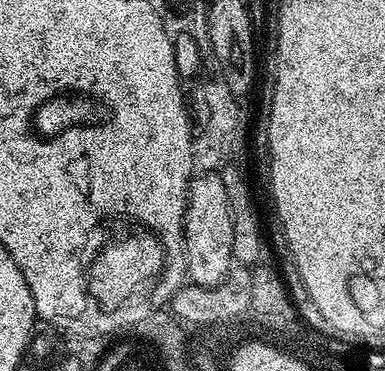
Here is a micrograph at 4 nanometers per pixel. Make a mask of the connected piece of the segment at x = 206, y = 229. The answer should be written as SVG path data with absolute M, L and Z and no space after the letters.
M215 171L193 175L188 186L188 205L184 211L184 257L188 280L199 288L218 286L234 267L233 250L234 226L222 178Z

